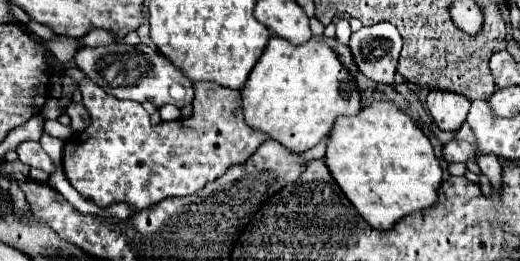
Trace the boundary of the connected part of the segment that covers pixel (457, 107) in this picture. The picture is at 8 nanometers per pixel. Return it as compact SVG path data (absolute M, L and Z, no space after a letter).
M431 91L427 95L427 109L441 131L457 131L469 113L471 101L457 93Z

